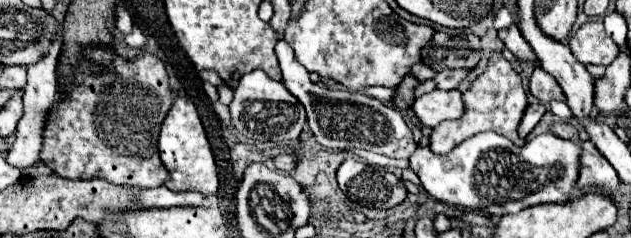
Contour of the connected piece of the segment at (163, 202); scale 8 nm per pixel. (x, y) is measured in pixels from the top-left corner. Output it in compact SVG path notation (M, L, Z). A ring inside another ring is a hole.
M165 185L157 189L147 189L143 191L139 199L145 207L183 207L183 205L203 205L203 195L201 193L175 193L169 191Z

